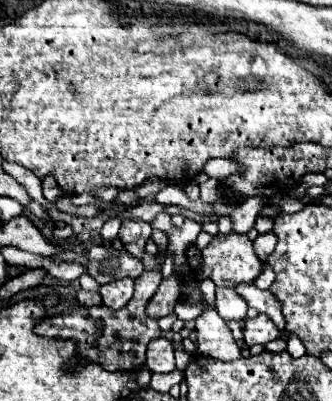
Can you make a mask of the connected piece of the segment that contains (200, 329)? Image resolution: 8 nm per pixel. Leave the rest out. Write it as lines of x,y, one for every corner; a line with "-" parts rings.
215,309
203,311
195,319
197,333
197,353
213,357
219,361
235,361
241,357
239,347
235,345
227,323
219,317

